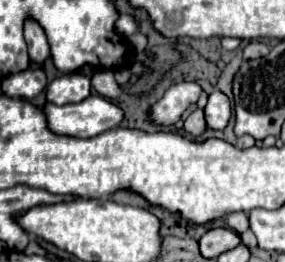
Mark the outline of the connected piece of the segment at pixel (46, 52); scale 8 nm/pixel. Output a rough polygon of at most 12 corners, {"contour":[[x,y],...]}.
{"contour":[[28,18],[24,38],[28,54],[36,62],[50,56],[42,26]]}

